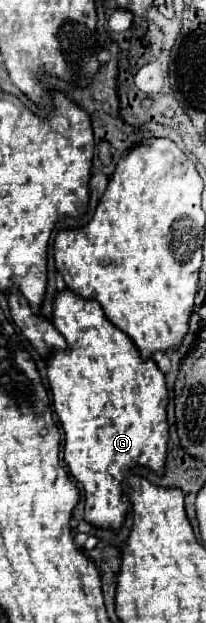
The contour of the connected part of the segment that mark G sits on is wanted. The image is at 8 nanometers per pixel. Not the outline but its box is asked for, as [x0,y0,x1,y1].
[47,290,169,530]

